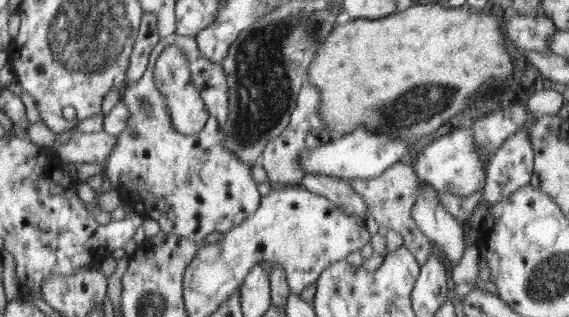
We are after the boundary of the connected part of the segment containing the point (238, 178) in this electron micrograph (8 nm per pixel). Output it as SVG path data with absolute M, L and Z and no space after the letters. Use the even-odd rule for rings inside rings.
M171 33L159 39L151 54L147 69L139 77L135 85L123 88L121 100L127 104L127 110L132 110L131 118L127 119L128 130L117 135L119 142L115 143L115 150L104 165L103 174L106 179L106 187L120 193L124 204L127 204L133 212L143 219L155 220L160 225L160 231L189 238L199 246L203 246L203 239L212 232L227 233L242 224L258 210L261 204L261 195L257 189L257 182L251 175L252 166L249 163L237 160L237 155L223 147L225 138L225 126L230 112L229 85L227 85L226 72L222 65L213 63L203 55L199 47L198 35L183 36ZM169 45L177 45L185 52L190 60L191 81L199 90L203 103L207 107L209 118L205 122L203 130L194 135L183 135L175 131L171 123L171 115L167 109L167 101L163 99L161 91L155 87L154 70L156 58L163 54L163 50Z

